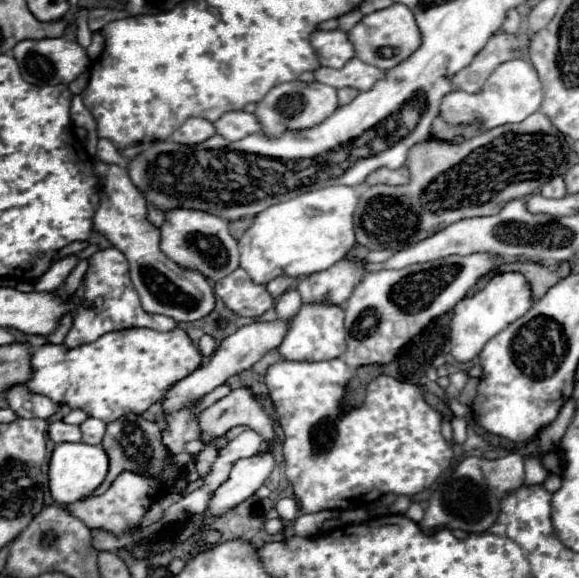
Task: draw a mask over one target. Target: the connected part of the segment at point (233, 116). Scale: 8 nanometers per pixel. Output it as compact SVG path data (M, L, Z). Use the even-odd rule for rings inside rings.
M231 111L225 113L221 119L217 119L215 129L219 135L225 135L225 139L229 141L239 141L251 133L261 131L261 123L253 113L247 111Z

